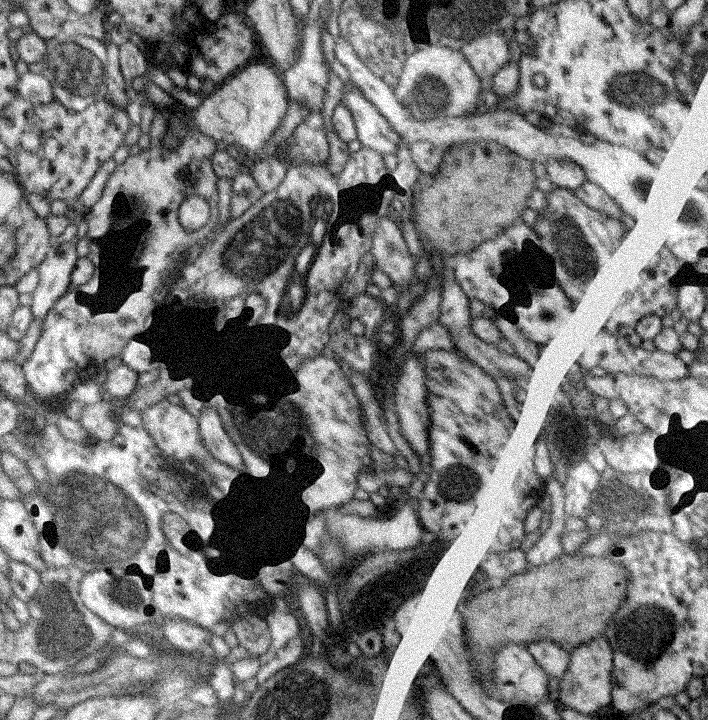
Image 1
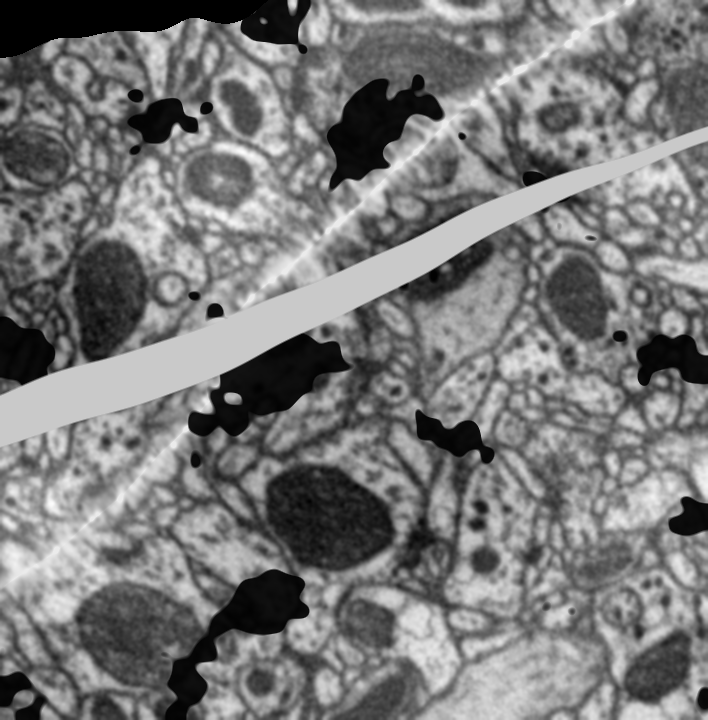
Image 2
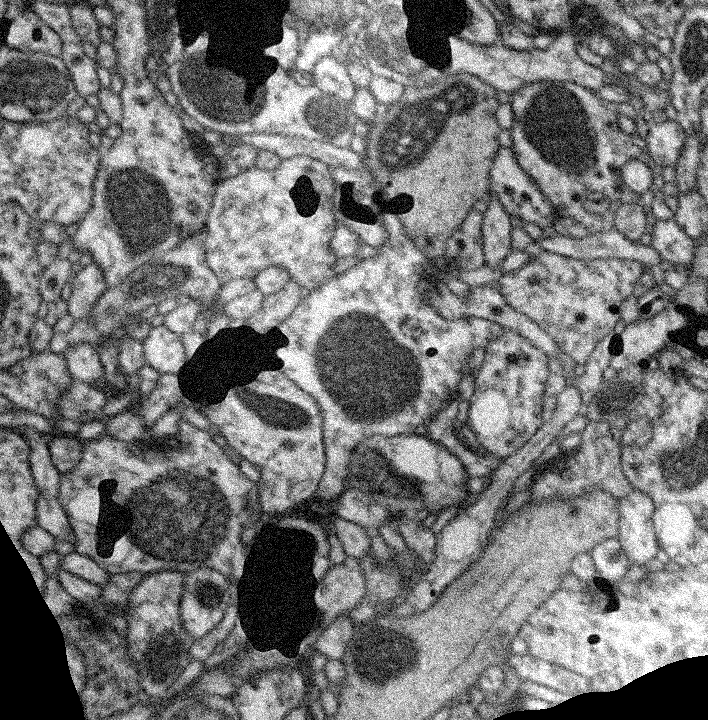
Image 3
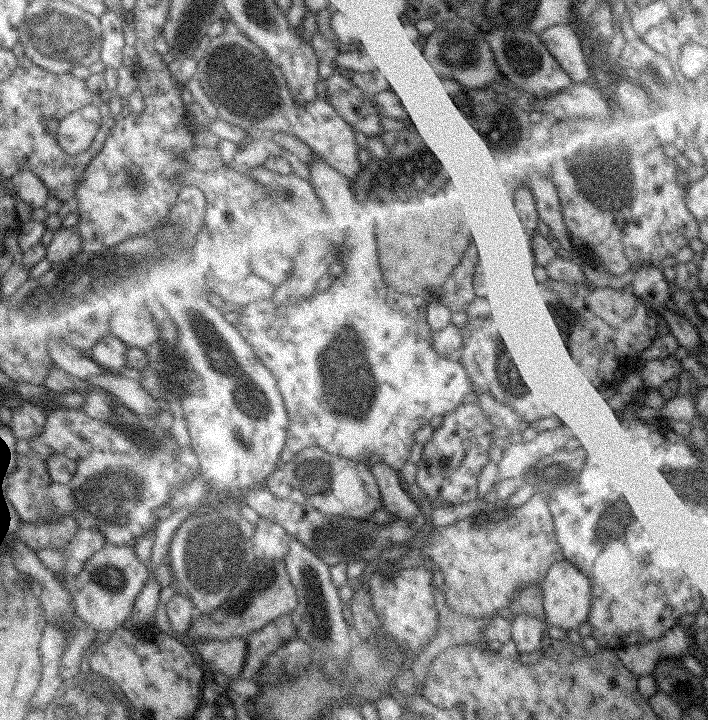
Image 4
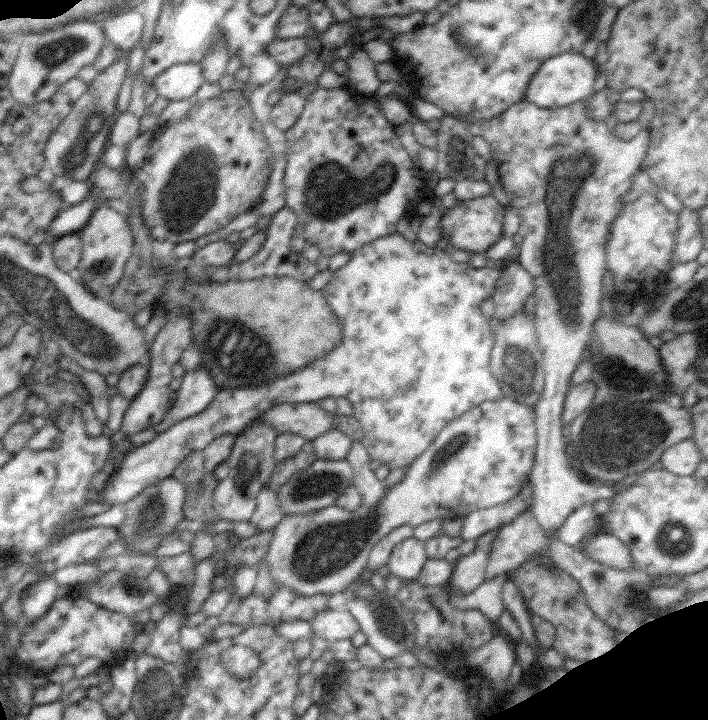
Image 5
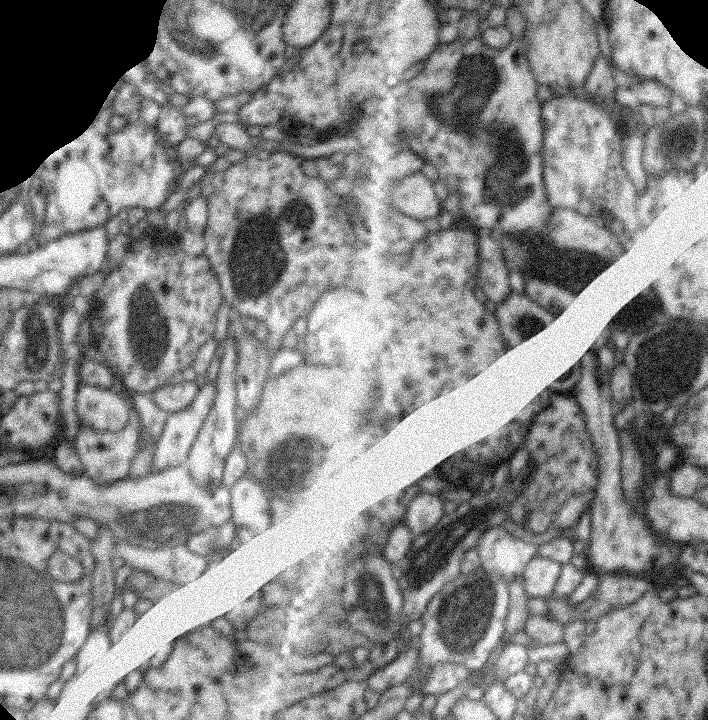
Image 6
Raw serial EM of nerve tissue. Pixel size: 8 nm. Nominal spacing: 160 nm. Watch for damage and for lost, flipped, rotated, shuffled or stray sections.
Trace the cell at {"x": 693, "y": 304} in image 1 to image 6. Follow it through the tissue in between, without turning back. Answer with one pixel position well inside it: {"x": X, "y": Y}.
{"x": 50, "y": 270}

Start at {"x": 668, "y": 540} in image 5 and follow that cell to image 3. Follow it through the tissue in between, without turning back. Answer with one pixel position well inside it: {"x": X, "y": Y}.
{"x": 206, "y": 596}

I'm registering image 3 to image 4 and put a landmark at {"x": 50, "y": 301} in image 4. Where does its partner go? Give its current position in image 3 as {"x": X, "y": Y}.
{"x": 88, "y": 329}

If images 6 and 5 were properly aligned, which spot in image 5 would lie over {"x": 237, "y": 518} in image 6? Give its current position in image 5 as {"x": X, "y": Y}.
{"x": 184, "y": 395}

